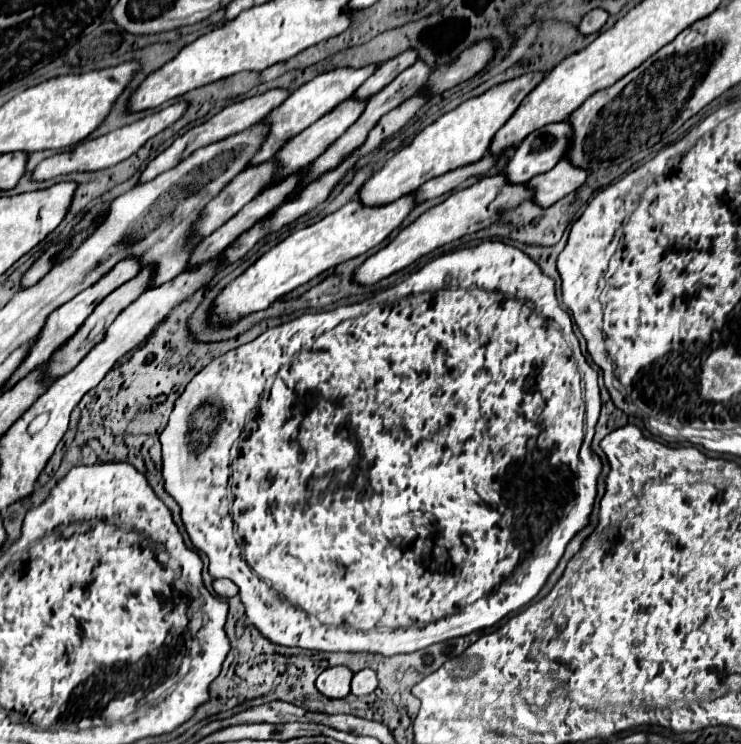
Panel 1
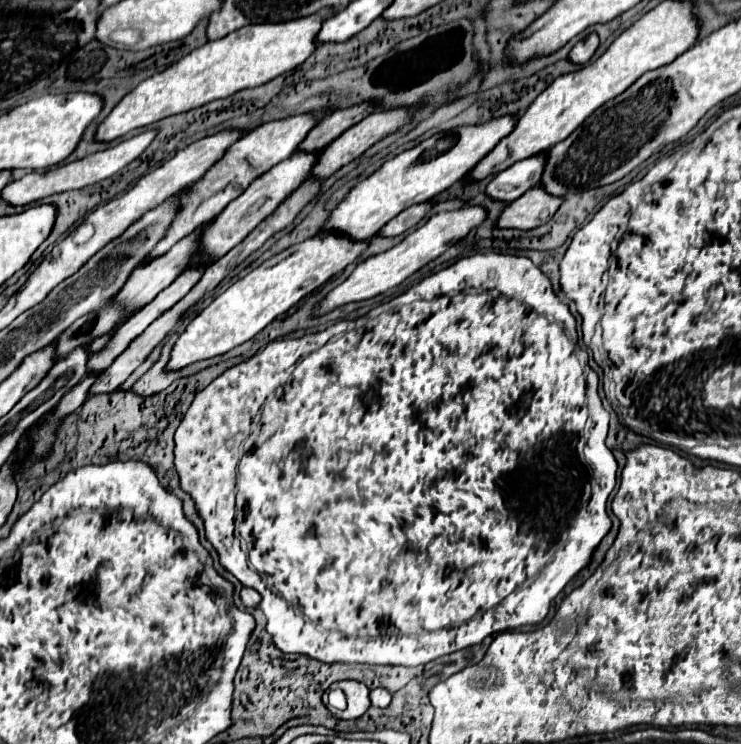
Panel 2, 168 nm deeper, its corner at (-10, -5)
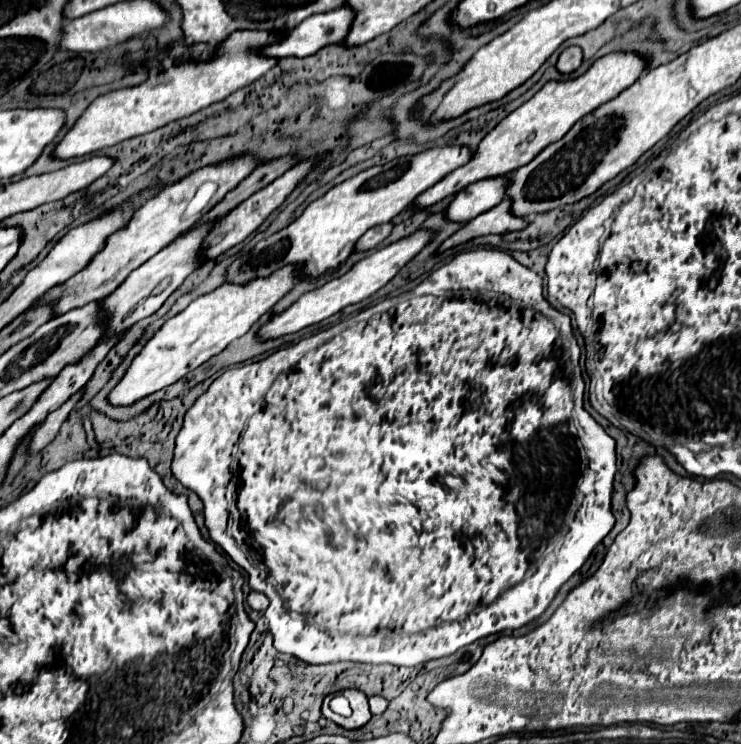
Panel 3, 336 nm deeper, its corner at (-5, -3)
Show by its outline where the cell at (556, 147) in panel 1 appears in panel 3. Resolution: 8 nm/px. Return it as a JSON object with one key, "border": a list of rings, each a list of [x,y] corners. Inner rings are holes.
{"border":[[[509,176],[485,178],[481,182],[471,184],[469,188],[461,190],[449,204],[447,218],[455,222],[473,220],[481,212],[487,212],[489,208],[497,206],[507,196],[505,188],[509,188],[509,184]]]}

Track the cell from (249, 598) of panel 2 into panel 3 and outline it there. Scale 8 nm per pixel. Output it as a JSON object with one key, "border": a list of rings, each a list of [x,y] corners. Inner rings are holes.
{"border":[[[251,590],[249,596],[247,596],[247,604],[249,604],[253,610],[265,610],[267,604],[269,604],[269,600],[267,600],[267,596],[265,596],[263,592]]]}

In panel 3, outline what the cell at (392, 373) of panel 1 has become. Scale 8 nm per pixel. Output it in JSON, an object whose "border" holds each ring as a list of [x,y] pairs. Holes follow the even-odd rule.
{"border":[[[482,248],[463,251],[458,253],[449,264],[441,266],[439,270],[435,270],[427,280],[423,280],[419,286],[415,286],[413,290],[409,290],[405,294],[399,294],[395,298],[387,298],[383,302],[369,306],[355,316],[321,330],[305,338],[305,340],[293,344],[293,346],[287,346],[287,348],[281,348],[281,350],[273,352],[271,356],[267,356],[263,360],[227,368],[207,388],[207,392],[203,392],[195,400],[195,404],[187,410],[185,420],[183,420],[183,428],[181,428],[179,436],[177,436],[175,456],[173,456],[171,470],[173,470],[173,476],[185,488],[193,490],[203,500],[203,506],[205,506],[203,508],[205,526],[209,530],[211,540],[217,542],[223,548],[223,552],[227,554],[227,558],[233,564],[237,564],[239,568],[243,568],[247,572],[247,584],[253,590],[261,590],[269,598],[269,608],[265,612],[265,618],[269,620],[269,630],[273,634],[273,646],[279,652],[293,654],[295,658],[299,658],[303,662],[309,662],[309,664],[329,664],[329,662],[351,660],[351,662],[371,662],[371,664],[417,666],[417,664],[423,664],[423,662],[433,660],[433,658],[449,656],[449,654],[457,652],[459,648],[463,648],[463,646],[467,646],[467,644],[471,644],[471,642],[475,642],[479,638],[485,638],[489,634],[497,634],[497,632],[503,632],[503,630],[517,630],[517,628],[525,626],[527,622],[539,618],[547,610],[547,606],[557,596],[559,588],[589,558],[587,556],[587,548],[589,550],[595,550],[595,546],[615,526],[615,516],[611,514],[611,490],[613,490],[613,480],[617,471],[616,443],[613,442],[611,436],[605,434],[605,430],[583,408],[583,388],[585,388],[583,378],[577,376],[575,382],[571,381],[571,368],[573,366],[569,362],[567,334],[563,334],[563,332],[567,332],[567,322],[571,322],[571,318],[567,314],[561,314],[559,310],[555,310],[545,300],[545,296],[543,296],[543,280],[531,268],[519,264],[513,256],[509,256],[509,254],[505,254],[505,252],[499,250]],[[405,300],[417,300],[417,304],[413,304],[413,308],[405,308]],[[575,438],[580,440],[581,446],[585,450],[585,456],[587,456],[587,462],[589,462],[585,466],[581,462],[581,448],[579,448],[579,444],[577,444]]]}

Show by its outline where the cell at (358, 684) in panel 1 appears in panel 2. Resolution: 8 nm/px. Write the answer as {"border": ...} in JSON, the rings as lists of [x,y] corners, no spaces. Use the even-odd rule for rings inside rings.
{"border":[[[376,688],[370,692],[370,700],[372,700],[372,706],[378,706],[378,708],[386,708],[392,700],[392,694],[384,688]]]}

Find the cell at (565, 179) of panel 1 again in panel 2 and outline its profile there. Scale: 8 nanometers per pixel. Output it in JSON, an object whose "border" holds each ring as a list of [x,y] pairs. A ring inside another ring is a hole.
{"border":[[[536,186],[524,192],[518,200],[506,204],[496,226],[498,228],[518,228],[518,230],[538,228],[554,216],[560,204],[562,204],[562,198],[550,196],[540,186]]]}

